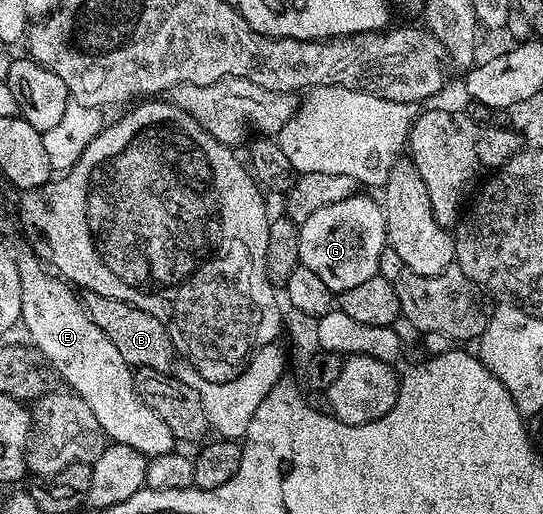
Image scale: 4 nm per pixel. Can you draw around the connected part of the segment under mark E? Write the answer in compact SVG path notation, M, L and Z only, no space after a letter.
M18 253L16 259L19 268L19 284L23 284L23 312L20 325L23 330L25 326L26 332L29 333L28 341L36 346L38 352L49 361L56 377L60 381L62 378L69 385L66 387L72 393L87 400L91 412L95 412L95 420L99 420L105 437L110 443L127 444L127 448L135 448L135 452L144 454L148 459L170 453L175 446L171 428L167 428L164 420L139 397L133 383L134 371L128 362L123 360L123 356L119 354L111 340L107 338L106 332L101 331L99 325L91 320L78 291L70 283L58 277L56 273L48 269L45 271L35 255Z

